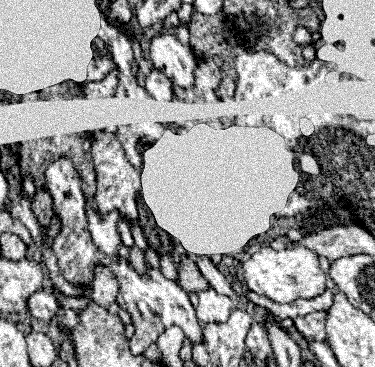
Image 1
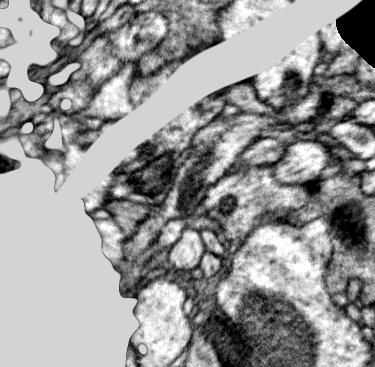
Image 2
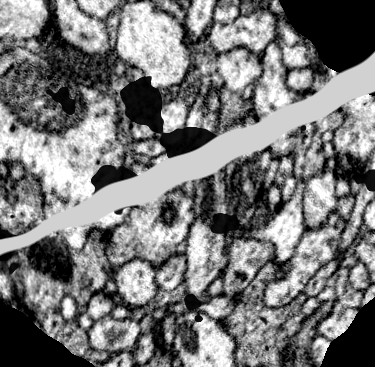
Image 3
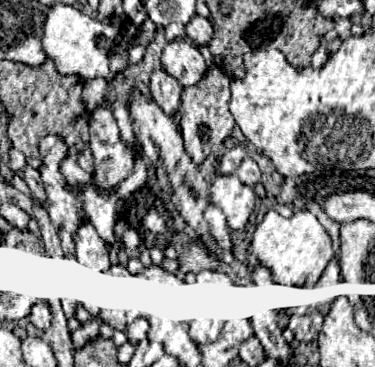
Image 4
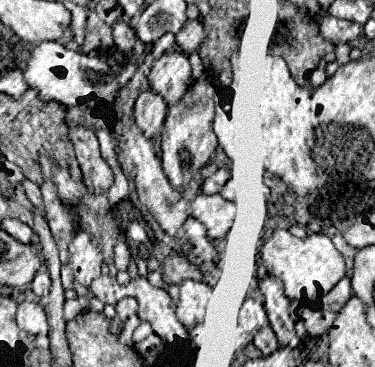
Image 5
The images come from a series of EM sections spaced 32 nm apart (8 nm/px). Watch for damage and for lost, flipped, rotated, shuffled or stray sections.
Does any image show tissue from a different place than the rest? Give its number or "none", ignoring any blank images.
none

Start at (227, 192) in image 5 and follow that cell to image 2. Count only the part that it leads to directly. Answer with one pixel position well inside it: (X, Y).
(210, 265)

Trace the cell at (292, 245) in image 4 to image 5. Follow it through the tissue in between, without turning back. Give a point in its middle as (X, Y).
(311, 267)

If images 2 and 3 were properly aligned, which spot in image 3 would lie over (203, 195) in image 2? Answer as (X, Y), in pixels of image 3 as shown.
(194, 209)

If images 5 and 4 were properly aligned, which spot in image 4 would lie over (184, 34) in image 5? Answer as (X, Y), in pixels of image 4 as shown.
(193, 29)

